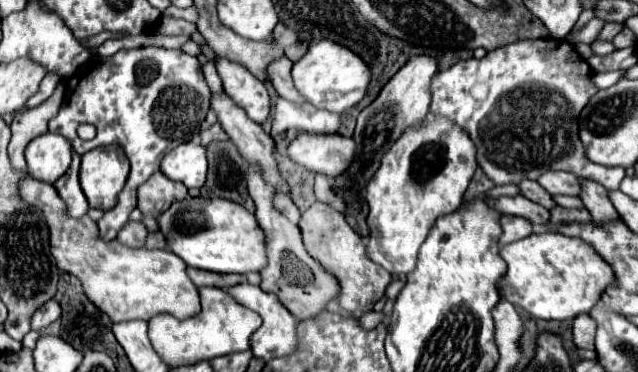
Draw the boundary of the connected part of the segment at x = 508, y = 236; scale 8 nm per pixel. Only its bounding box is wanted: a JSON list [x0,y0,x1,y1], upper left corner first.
[499,216,533,244]

